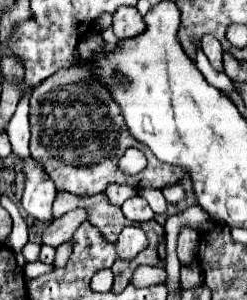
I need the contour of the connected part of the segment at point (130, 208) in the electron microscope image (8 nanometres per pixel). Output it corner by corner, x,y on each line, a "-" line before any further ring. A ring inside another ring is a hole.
141,195
127,199
127,201
121,205
121,209
123,209
123,215
125,215
129,221
133,221
133,223
151,221
151,219
155,217
155,213
151,211
149,203
147,203

